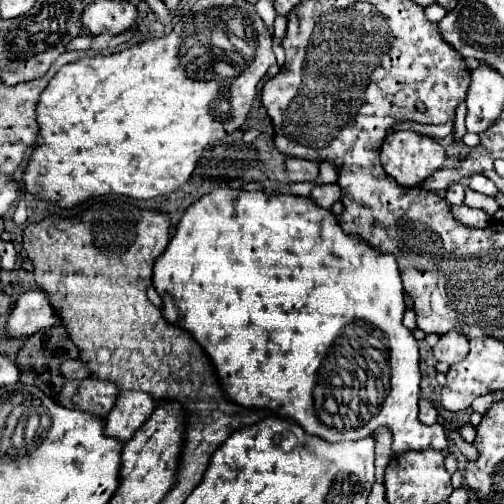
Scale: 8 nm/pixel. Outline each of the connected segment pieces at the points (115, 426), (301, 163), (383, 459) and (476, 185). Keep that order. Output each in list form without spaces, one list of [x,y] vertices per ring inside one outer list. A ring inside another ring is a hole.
[[[121,392],[113,410],[105,418],[105,436],[127,442],[149,418],[155,400],[145,392]]]
[[[287,158],[285,166],[289,172],[289,182],[313,182],[319,174],[319,162],[313,160]]]
[[[385,428],[385,430],[379,430],[379,440],[377,440],[377,446],[375,446],[375,478],[379,482],[383,482],[383,472],[385,472],[385,466],[389,464],[393,456],[393,450],[391,450],[391,430]]]
[[[473,176],[469,178],[469,188],[475,192],[483,192],[489,196],[495,196],[499,190],[497,186],[493,186],[493,182],[489,182],[489,178],[481,178],[481,176]]]

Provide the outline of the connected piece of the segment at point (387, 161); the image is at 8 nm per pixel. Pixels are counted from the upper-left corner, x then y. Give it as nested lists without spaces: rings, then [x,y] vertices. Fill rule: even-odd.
[[[399,130],[399,132],[391,132],[383,146],[381,146],[381,166],[383,170],[399,184],[405,188],[417,188],[421,186],[435,170],[445,166],[445,150],[439,142],[435,142],[429,136],[417,134],[413,130]]]

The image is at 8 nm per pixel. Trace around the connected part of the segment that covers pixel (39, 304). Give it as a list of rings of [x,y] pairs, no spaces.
[[[31,290],[17,298],[9,320],[7,320],[7,336],[9,338],[29,338],[43,328],[51,328],[57,324],[57,314],[49,306],[45,292]]]

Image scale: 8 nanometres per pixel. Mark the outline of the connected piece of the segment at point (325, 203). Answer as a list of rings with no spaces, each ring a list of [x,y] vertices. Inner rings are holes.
[[[333,184],[333,186],[315,186],[311,190],[309,198],[321,208],[331,208],[337,200],[341,200],[341,188],[337,184]]]

